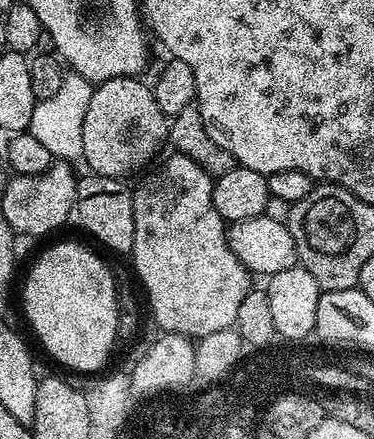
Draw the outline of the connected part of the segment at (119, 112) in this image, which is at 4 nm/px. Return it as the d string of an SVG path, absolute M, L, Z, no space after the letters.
M121 76L119 78L109 78L107 81L98 84L92 93L91 101L89 101L89 107L87 107L87 113L85 113L85 119L83 123L83 156L84 162L87 161L90 172L101 176L111 176L113 178L126 178L127 174L135 172L139 167L143 166L145 163L149 162L158 151L159 147L164 145L164 143L168 140L168 124L169 119L168 116L162 112L159 107L159 103L155 101L154 93L152 88L146 83L146 85L142 82L143 79L136 76Z

